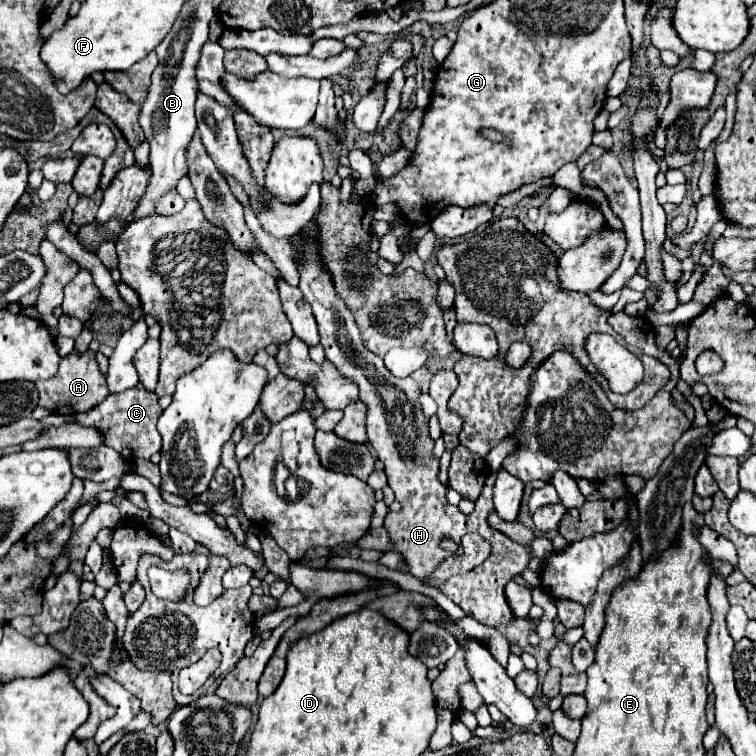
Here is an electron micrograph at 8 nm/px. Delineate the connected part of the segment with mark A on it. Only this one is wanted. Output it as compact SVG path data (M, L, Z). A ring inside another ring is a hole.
M73 350L69 356L65 356L61 360L57 376L51 378L51 380L39 380L35 384L35 388L39 392L39 406L47 408L53 414L77 414L73 410L87 412L89 408L93 408L101 400L105 400L107 394L109 394L105 374L101 372L101 368L95 360L95 352L91 352L91 350L87 350L83 354Z

